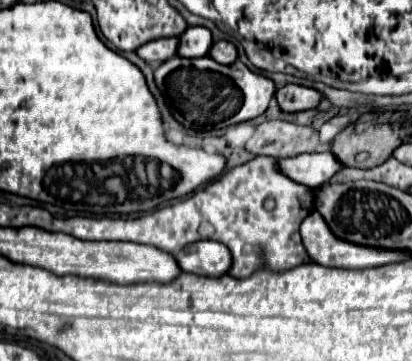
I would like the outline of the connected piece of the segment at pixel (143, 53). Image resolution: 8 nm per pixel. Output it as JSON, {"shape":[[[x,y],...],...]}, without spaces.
{"shape":[[[160,38],[160,40],[152,40],[152,42],[144,44],[144,46],[140,46],[140,50],[136,50],[136,52],[146,62],[162,64],[168,58],[176,56],[178,44],[180,44],[180,38]]]}

